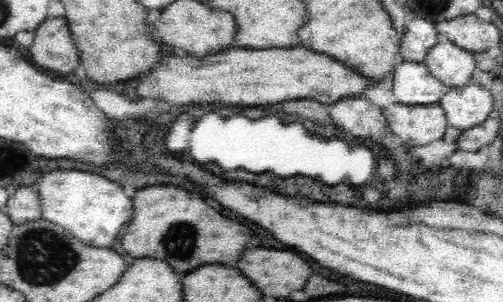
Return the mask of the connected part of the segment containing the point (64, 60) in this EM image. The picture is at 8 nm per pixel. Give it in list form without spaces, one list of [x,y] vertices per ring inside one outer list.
[[[51,17],[36,28],[33,43],[29,46],[29,58],[42,68],[70,74],[78,68],[78,49],[72,41],[68,23],[64,17]]]

